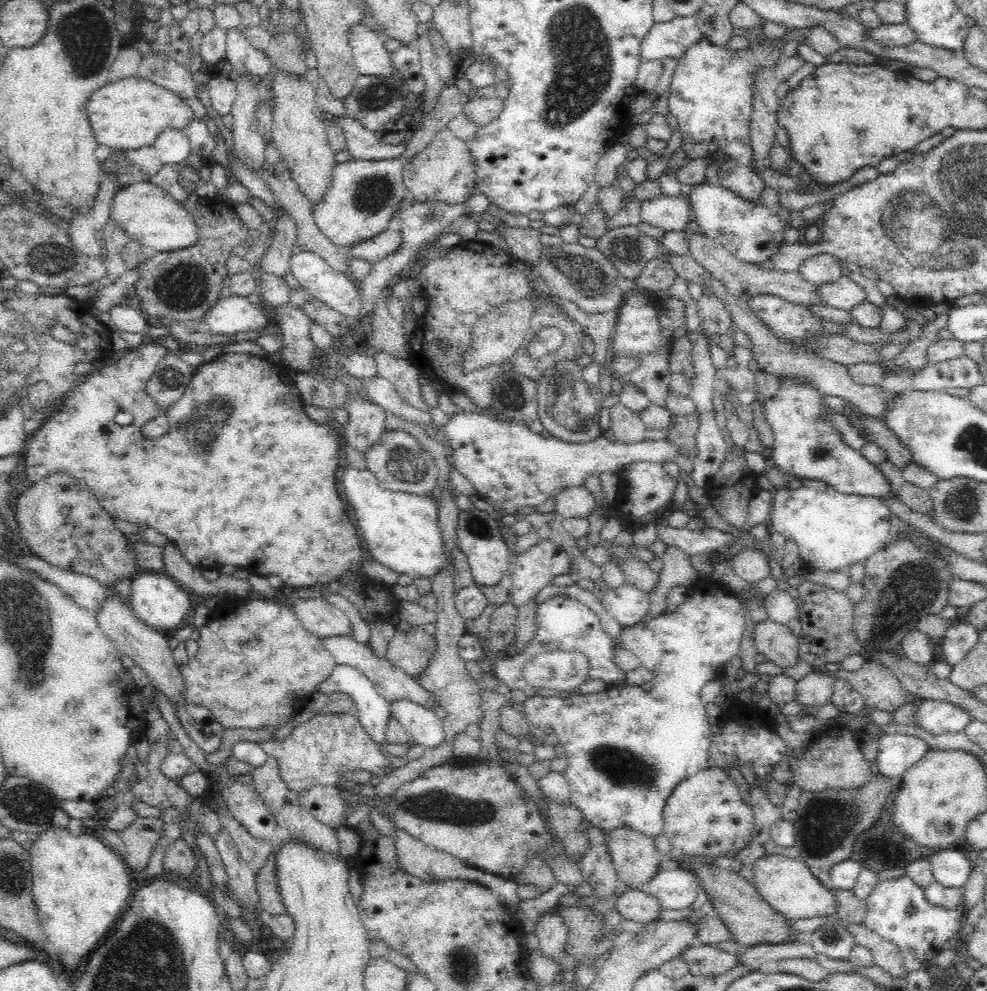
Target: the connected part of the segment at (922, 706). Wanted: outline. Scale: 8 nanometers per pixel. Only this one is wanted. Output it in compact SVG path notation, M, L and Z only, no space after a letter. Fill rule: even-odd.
M916 700L914 725L932 735L960 732L971 721L968 712L938 700Z

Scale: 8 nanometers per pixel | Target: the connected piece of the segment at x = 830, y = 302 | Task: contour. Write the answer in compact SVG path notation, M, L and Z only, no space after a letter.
M847 273L832 282L814 285L814 291L820 297L820 304L847 311L866 300L864 290L854 283Z

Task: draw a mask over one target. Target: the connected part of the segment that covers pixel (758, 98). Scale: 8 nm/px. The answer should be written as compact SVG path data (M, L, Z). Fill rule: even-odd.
M800 55L792 57L785 57L774 67L769 69L762 69L756 73L756 80L754 80L754 99L752 99L751 124L750 124L750 138L751 147L753 148L753 160L760 169L770 169L772 160L772 148L778 145L776 139L776 129L780 127L778 112L781 108L781 99L776 95L776 90L782 82L786 82L795 72L802 68L805 60Z

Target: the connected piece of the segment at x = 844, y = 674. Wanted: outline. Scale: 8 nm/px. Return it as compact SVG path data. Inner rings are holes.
M878 661L865 662L862 668L854 672L840 668L829 672L822 670L819 666L813 666L811 672L847 680L861 694L866 706L887 713L892 713L912 700L900 684L898 677L890 671L890 668L886 668Z

